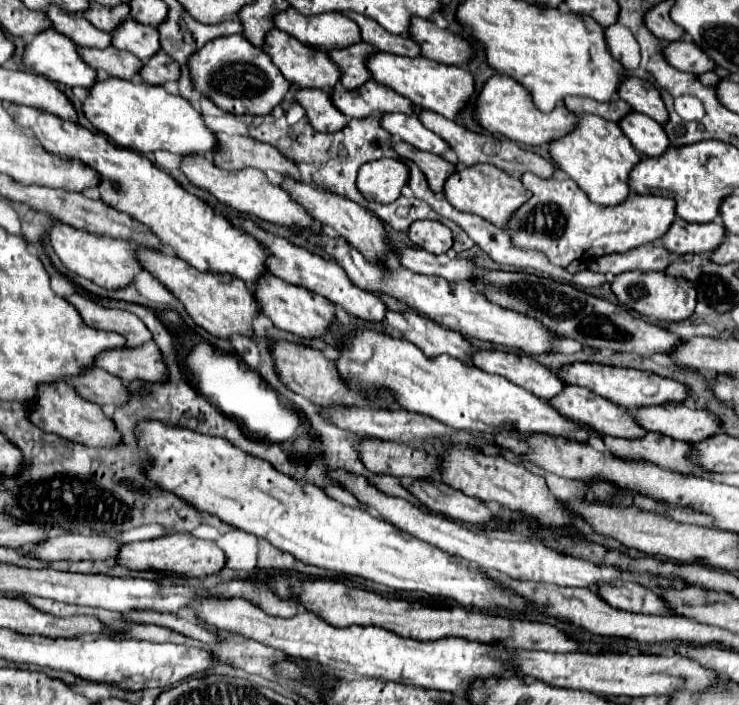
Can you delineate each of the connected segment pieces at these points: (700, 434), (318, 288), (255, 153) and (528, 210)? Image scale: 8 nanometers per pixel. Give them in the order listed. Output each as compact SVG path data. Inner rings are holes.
M664 404L638 408L634 412L636 422L644 430L660 432L674 440L684 440L688 444L696 444L712 434L716 434L720 422L706 410L692 410L684 404Z
M232 216L230 222L236 224L236 228L244 228L244 232L248 232L250 236L256 236L256 240L260 240L260 244L264 244L268 248L268 272L276 274L278 278L282 278L282 280L286 280L290 284L304 286L310 292L324 296L326 300L334 302L336 306L342 306L346 312L358 316L358 318L362 318L366 322L382 322L384 320L386 304L376 294L356 288L350 282L350 278L346 276L346 272L334 260L324 260L322 256L312 254L310 250L300 248L300 246L288 242L284 236L266 232L256 222L252 222L250 218L236 218L236 216Z
M218 136L218 152L212 154L212 160L222 170L242 170L242 168L256 168L256 170L274 170L280 176L302 180L296 162L286 158L274 146L248 138L248 136Z
M526 172L526 174L522 174L520 180L532 192L532 198L524 206L518 208L518 212L512 216L506 230L510 232L514 244L518 244L520 248L542 250L552 264L562 266L562 268L566 268L574 260L594 260L594 258L600 258L606 254L618 254L618 252L622 254L622 252L634 250L642 244L650 244L650 242L658 240L660 236L664 236L676 218L676 202L672 198L664 198L664 196L630 194L628 200L622 202L620 206L608 208L608 206L592 204L588 200L586 192L570 178L544 180L544 178L538 178L534 174Z

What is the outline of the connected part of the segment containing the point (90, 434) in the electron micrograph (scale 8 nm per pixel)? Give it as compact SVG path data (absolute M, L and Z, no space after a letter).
M60 380L60 384L44 384L44 388L40 388L36 404L32 404L30 420L44 432L52 432L86 446L112 446L120 442L120 432L116 430L112 418L108 418L100 406L80 398L76 390L70 388L70 384L64 380Z

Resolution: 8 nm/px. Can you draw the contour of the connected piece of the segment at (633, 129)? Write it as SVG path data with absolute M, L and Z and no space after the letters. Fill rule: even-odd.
M632 112L624 120L620 120L620 128L628 136L632 146L644 156L650 156L650 158L660 156L670 146L670 140L664 128L656 120L640 112Z

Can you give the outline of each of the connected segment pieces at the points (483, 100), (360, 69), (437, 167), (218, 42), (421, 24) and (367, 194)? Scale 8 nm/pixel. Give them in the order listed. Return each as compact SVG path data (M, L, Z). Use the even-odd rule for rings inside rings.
M492 76L486 84L484 90L478 96L478 106L476 106L476 118L478 122L492 134L502 134L506 138L510 138L512 142L520 142L526 146L542 146L542 144L550 144L566 134L570 134L576 124L578 118L576 114L572 114L564 104L558 104L552 112L544 114L536 108L536 104L532 102L530 92L516 80L512 80L510 76Z
M366 42L352 44L350 48L344 48L344 50L330 52L332 60L342 70L342 80L340 82L344 84L346 90L360 88L362 84L366 84L366 80L372 78L370 70L366 68L366 60L374 52L376 52L376 48L372 48L372 44L366 44Z
M406 142L394 144L394 150L398 152L400 158L412 160L412 162L416 162L420 166L420 170L426 174L426 180L428 180L430 188L436 194L442 194L444 192L444 182L454 174L456 164L444 160L442 156L436 156L436 154L430 154L430 152L422 152L418 148L412 148Z
M232 34L208 42L190 58L194 88L206 94L218 108L230 114L270 114L288 94L290 82L272 64L262 48L252 46L242 34Z
M412 18L410 38L422 46L426 58L442 64L468 64L474 58L474 48L462 36L438 28L430 20Z
M380 158L360 168L356 186L366 200L390 204L408 182L408 166L398 158Z

